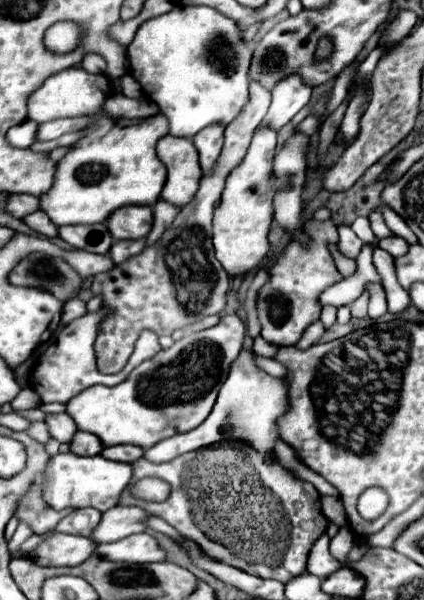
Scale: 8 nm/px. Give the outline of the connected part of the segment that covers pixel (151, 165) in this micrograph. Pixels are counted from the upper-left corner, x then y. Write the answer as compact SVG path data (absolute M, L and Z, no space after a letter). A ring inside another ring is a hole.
M153 115L143 119L105 119L93 123L89 133L73 145L73 149L59 161L55 185L49 193L41 197L41 209L57 225L95 225L105 223L107 217L125 205L155 205L167 179L167 169L159 161L155 145L169 133L167 119L163 115Z

